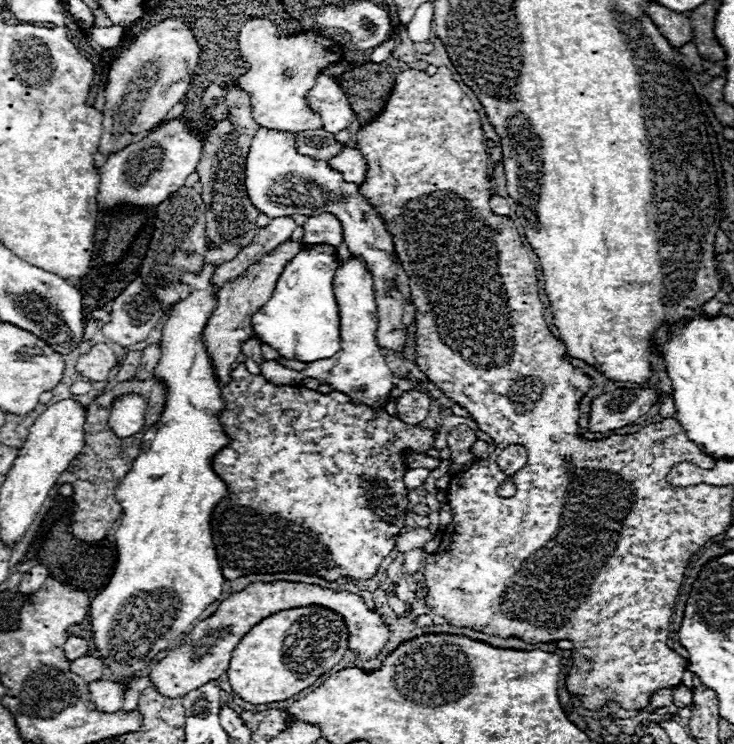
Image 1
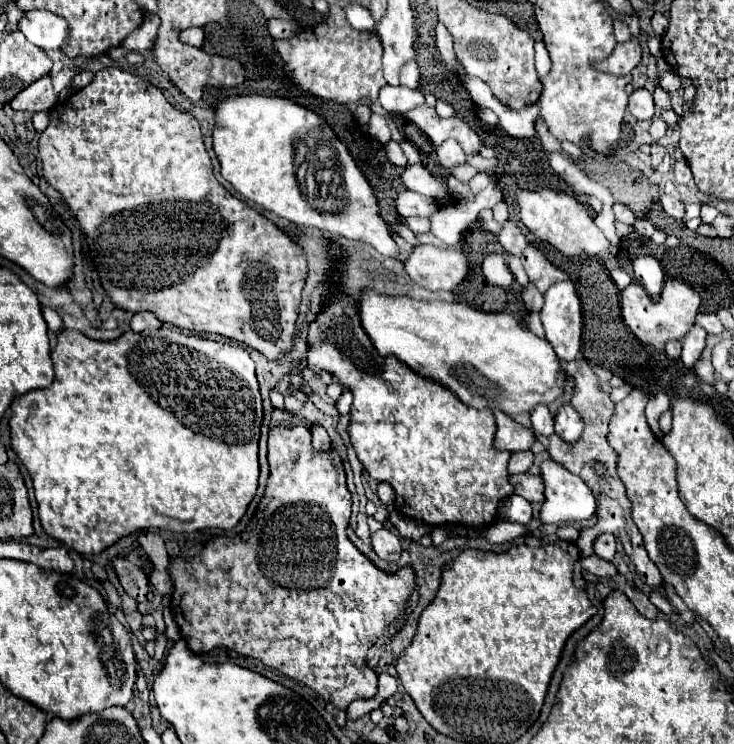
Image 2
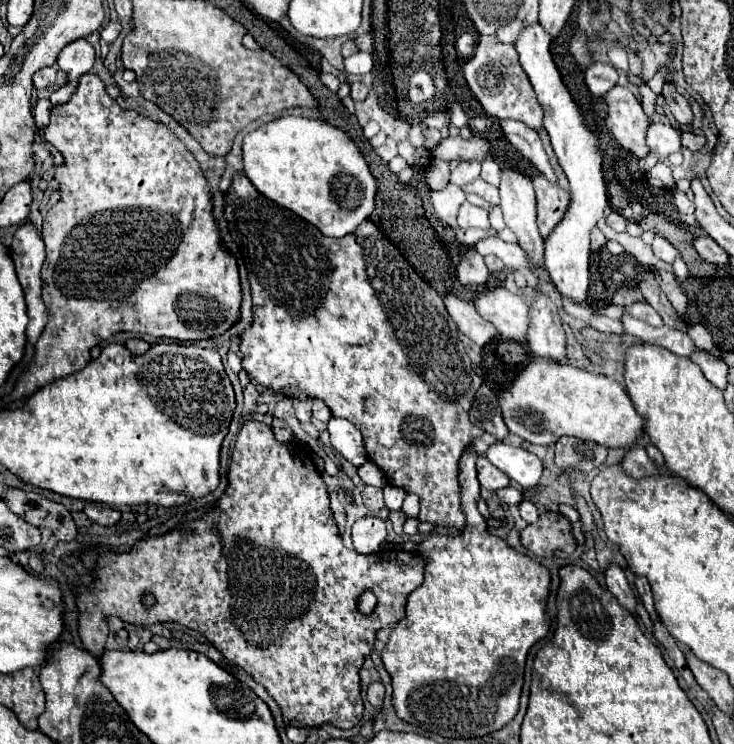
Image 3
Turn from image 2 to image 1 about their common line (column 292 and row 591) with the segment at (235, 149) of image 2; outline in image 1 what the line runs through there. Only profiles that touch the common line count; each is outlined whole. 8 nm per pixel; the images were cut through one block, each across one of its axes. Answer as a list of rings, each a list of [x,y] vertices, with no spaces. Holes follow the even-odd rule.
[[[204,264],[200,274],[182,272],[180,282],[188,284],[188,298],[180,300],[168,316],[160,338],[160,360],[154,368],[154,376],[166,386],[166,404],[160,420],[144,434],[140,456],[134,460],[132,470],[116,486],[116,500],[124,508],[122,524],[116,530],[118,564],[110,584],[90,602],[90,620],[94,642],[106,656],[106,666],[112,668],[114,678],[126,688],[132,676],[138,676],[160,650],[168,648],[180,634],[188,632],[188,624],[200,618],[200,614],[216,602],[222,594],[224,576],[220,560],[212,542],[212,512],[228,488],[224,480],[212,468],[212,458],[218,450],[228,446],[230,436],[220,424],[220,410],[226,408],[214,364],[208,356],[202,332],[210,314],[218,304],[214,292],[212,274],[216,266]]]

